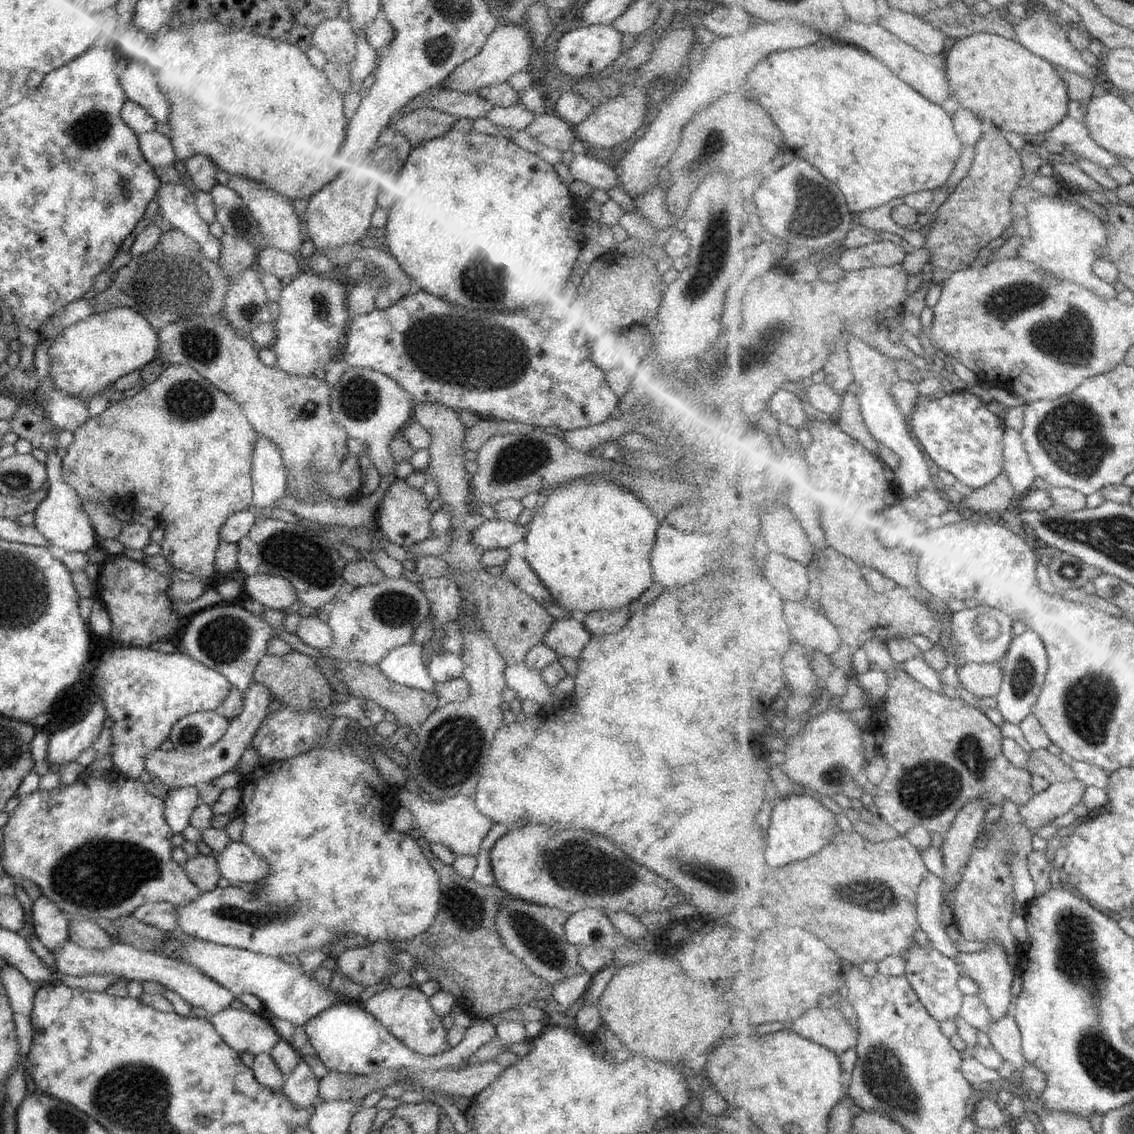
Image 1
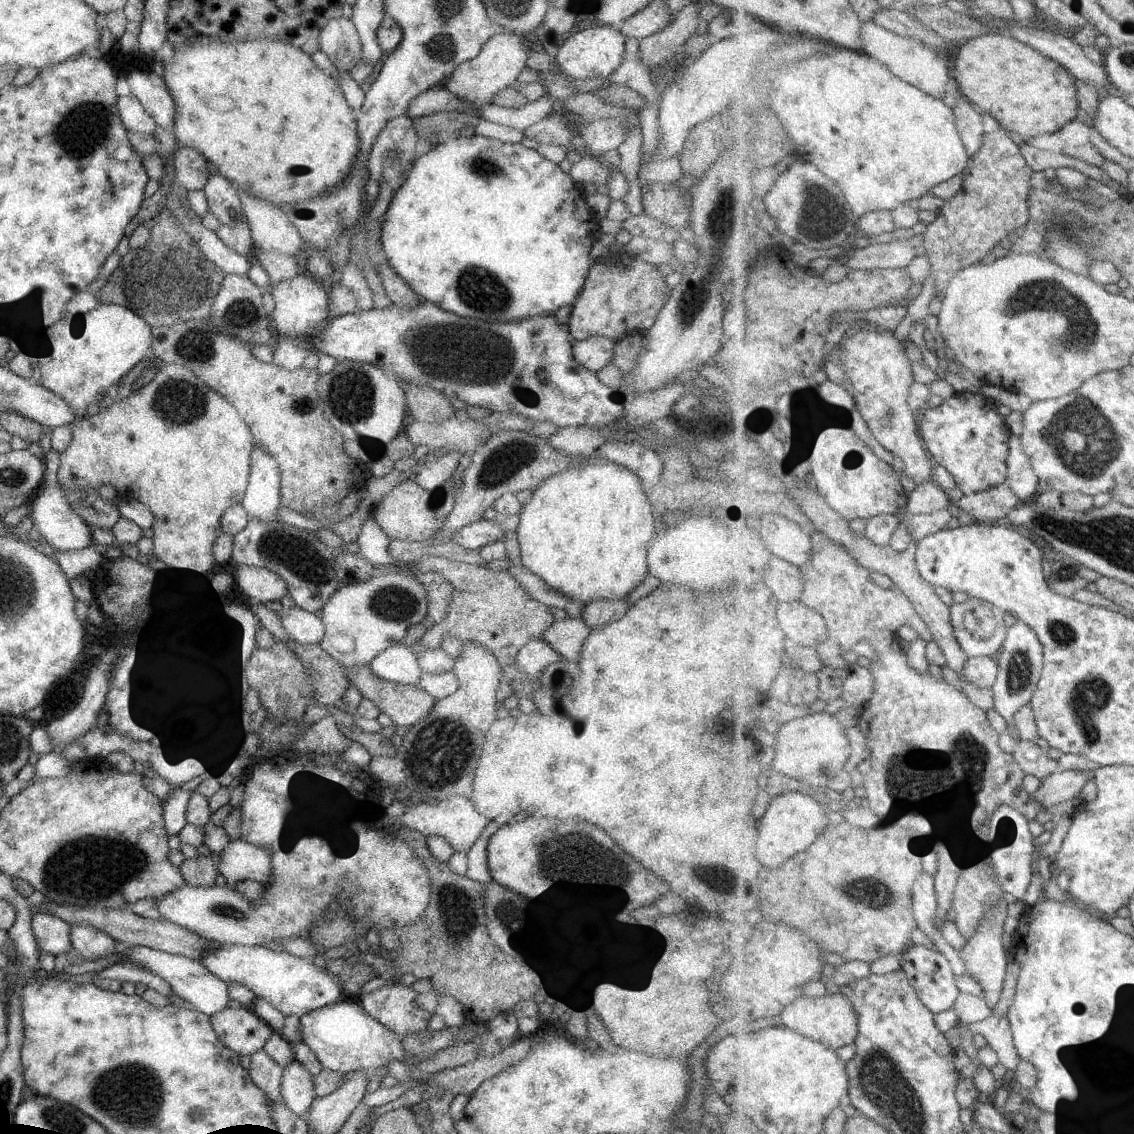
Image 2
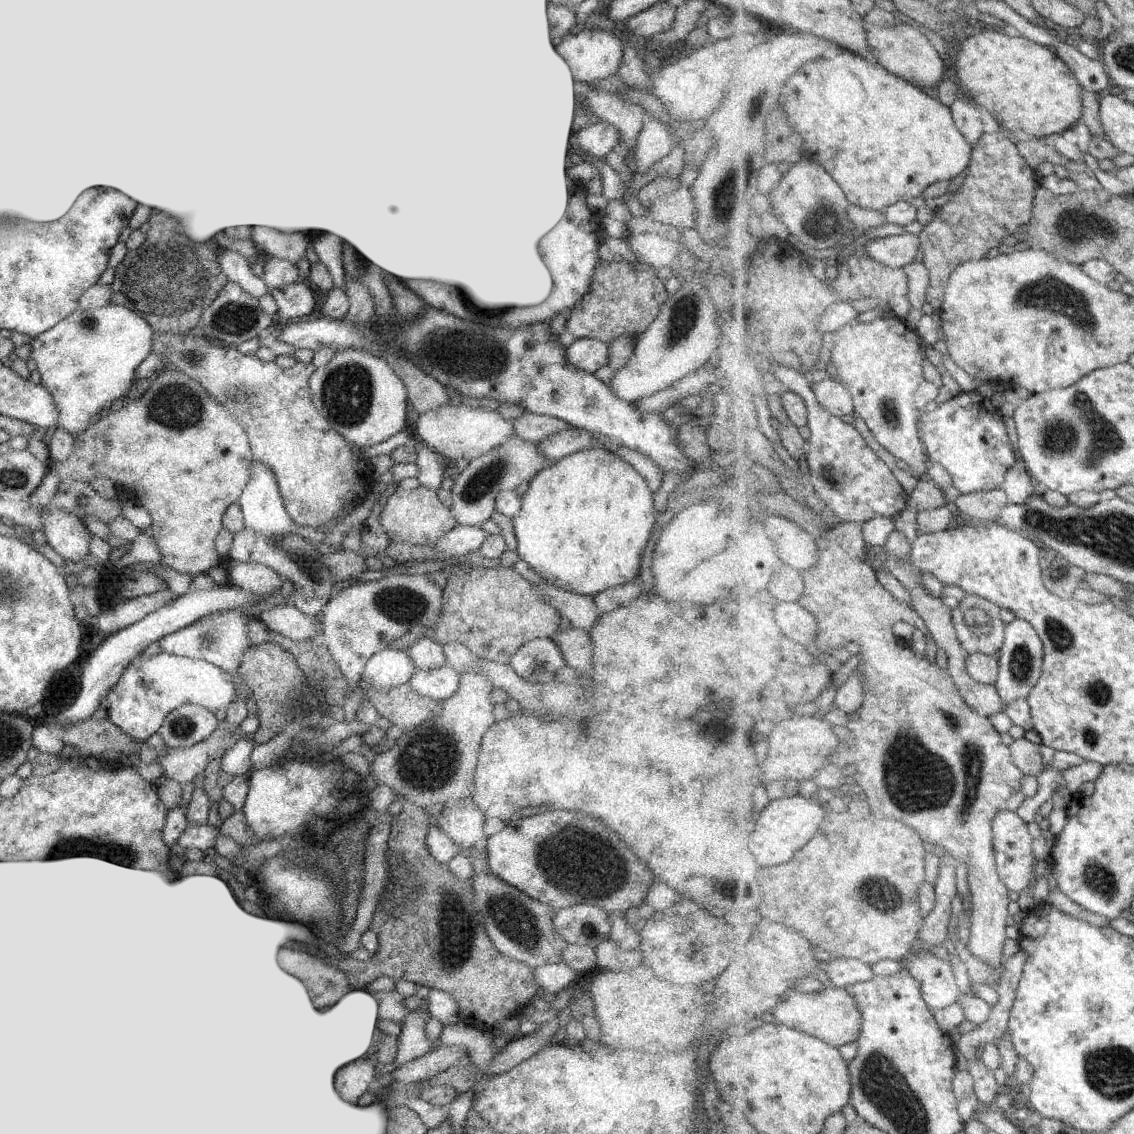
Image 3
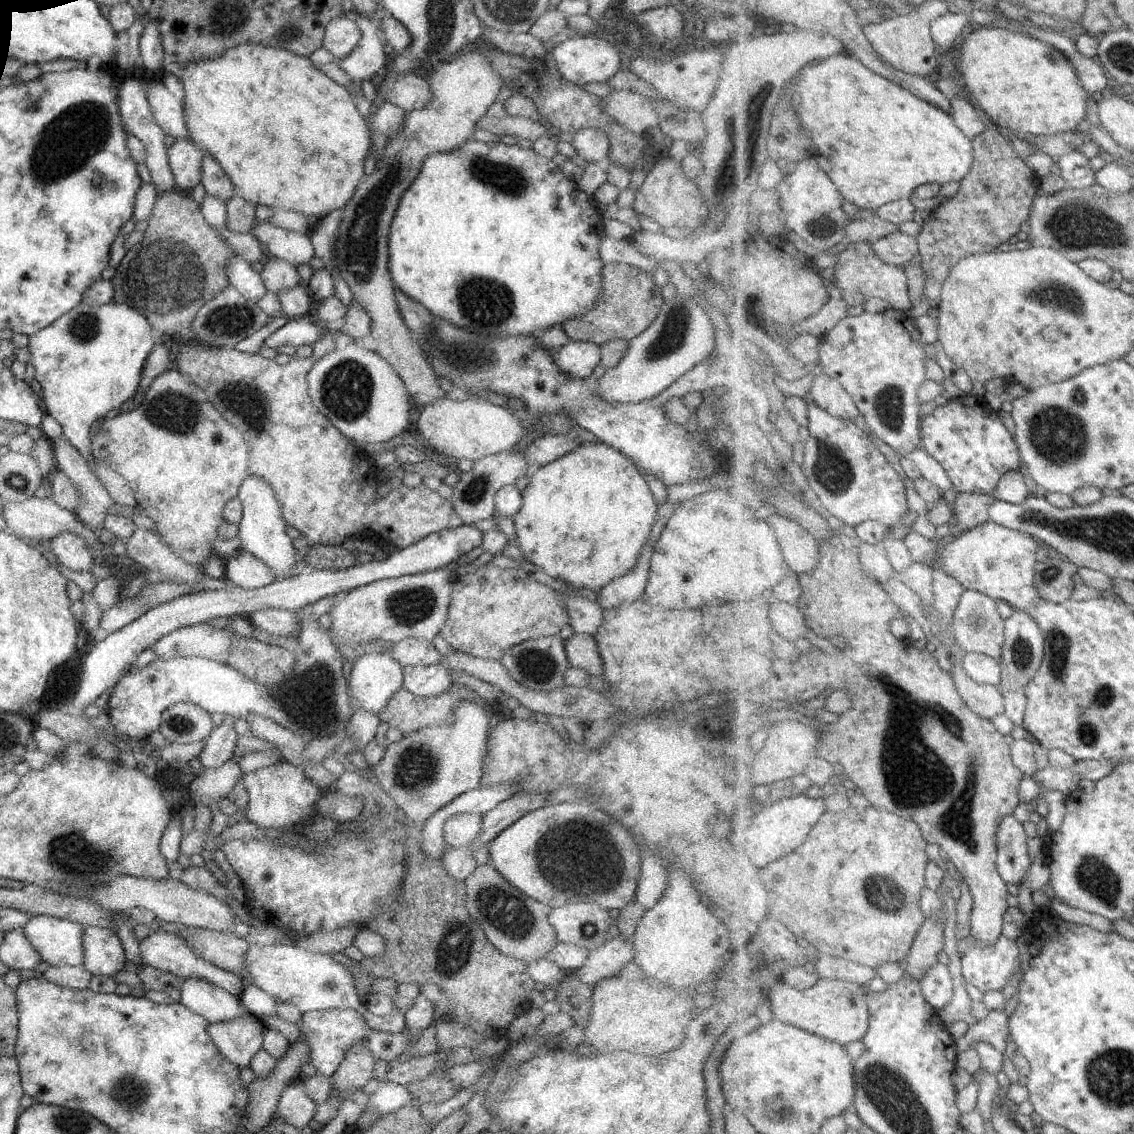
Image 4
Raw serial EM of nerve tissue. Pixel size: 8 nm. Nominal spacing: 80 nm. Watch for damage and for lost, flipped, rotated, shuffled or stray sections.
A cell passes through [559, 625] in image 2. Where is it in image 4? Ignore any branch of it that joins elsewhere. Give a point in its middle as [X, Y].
[582, 651]

